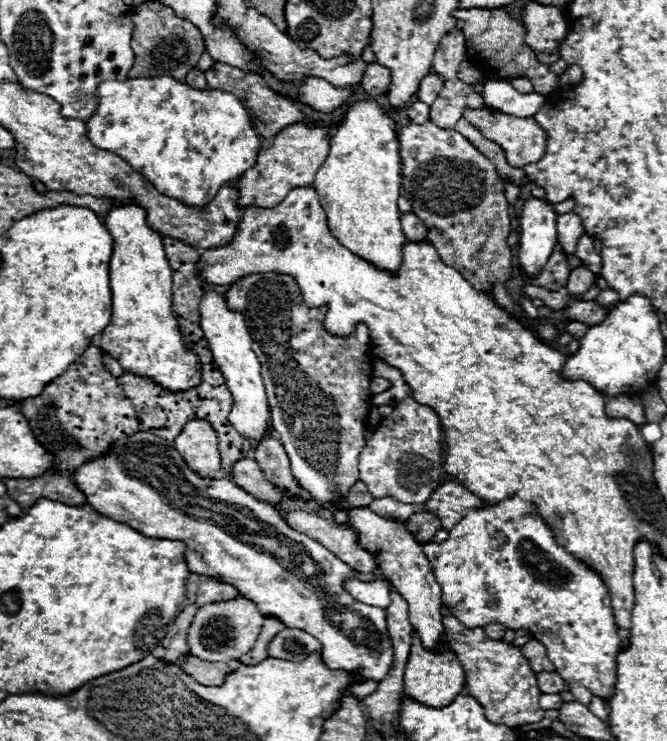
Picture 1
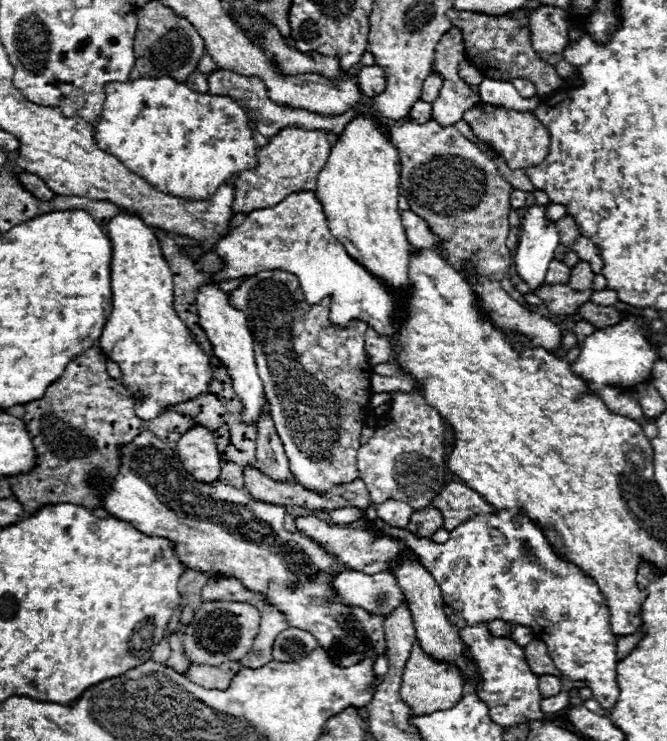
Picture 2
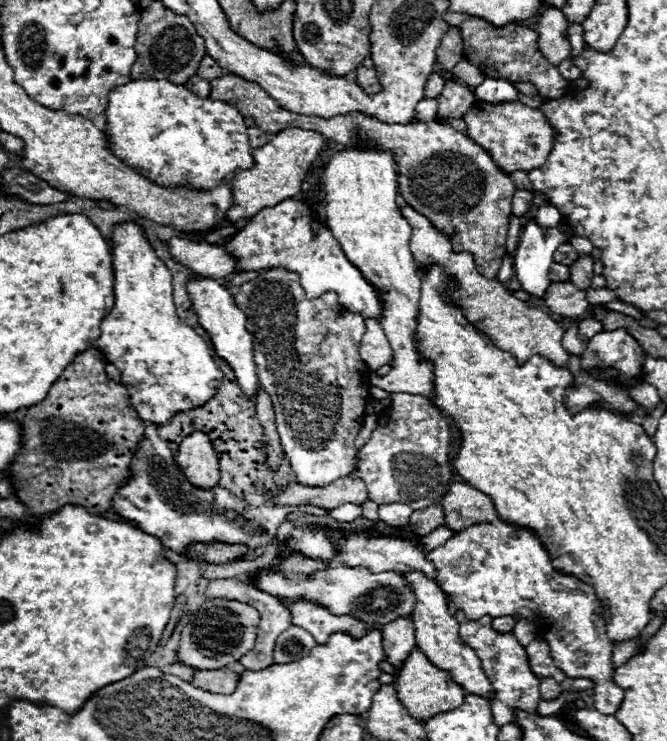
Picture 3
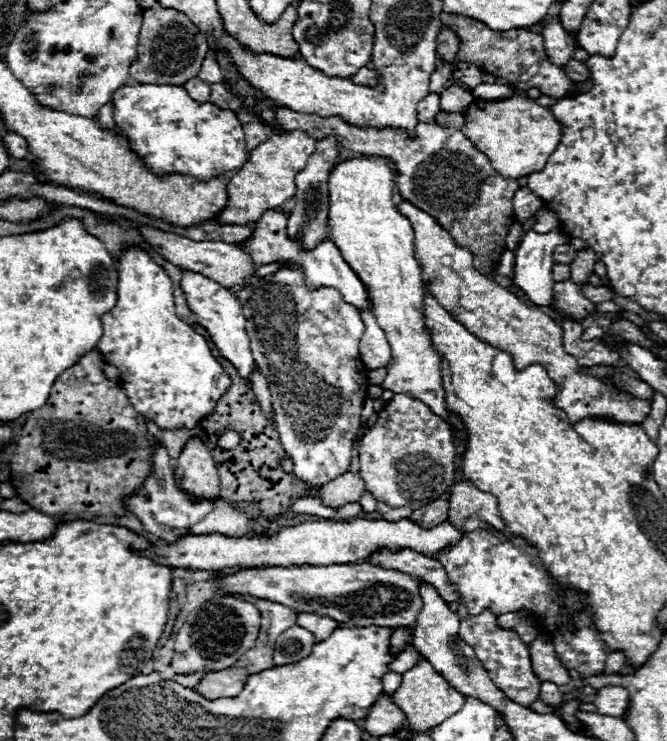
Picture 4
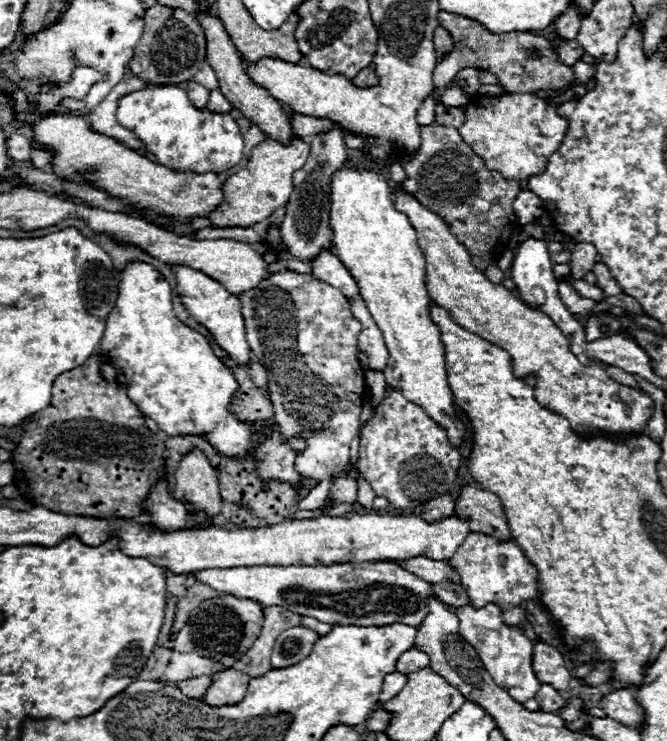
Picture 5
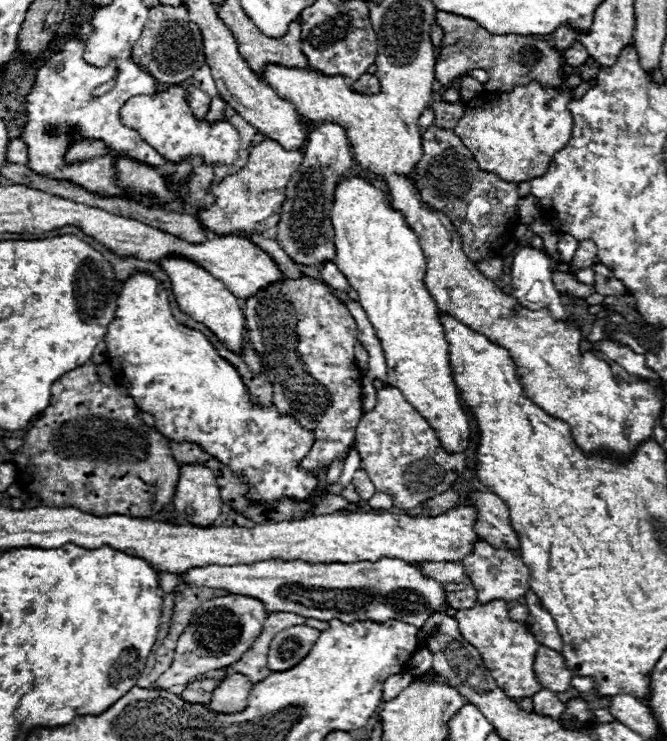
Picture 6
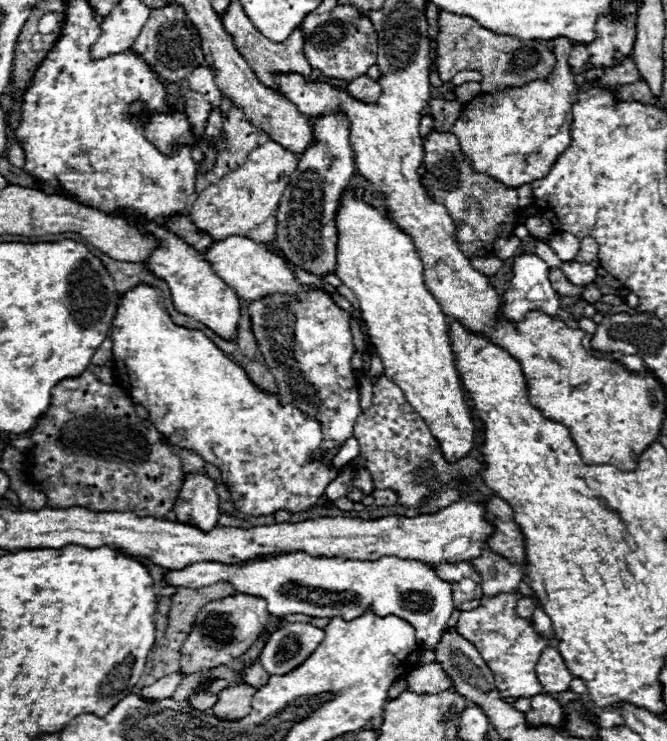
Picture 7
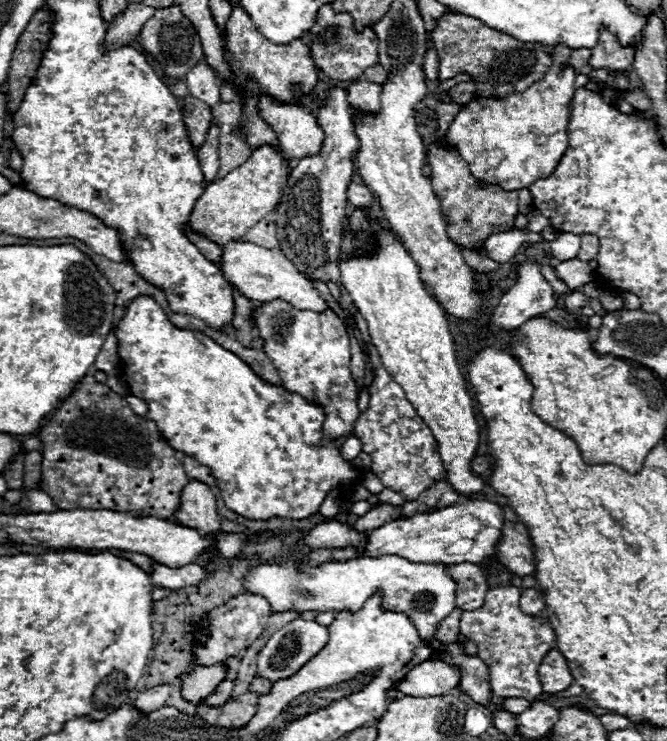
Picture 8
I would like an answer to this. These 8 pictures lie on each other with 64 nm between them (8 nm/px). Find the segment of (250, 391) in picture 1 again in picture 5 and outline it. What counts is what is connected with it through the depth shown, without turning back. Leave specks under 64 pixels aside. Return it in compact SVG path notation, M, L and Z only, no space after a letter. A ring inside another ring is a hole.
M172 266L174 274L176 274L176 292L182 300L182 304L186 306L186 310L190 312L190 316L200 322L202 326L206 326L210 330L210 334L214 336L214 340L218 342L218 346L222 350L226 350L226 354L230 358L234 358L238 364L248 366L250 362L250 348L246 342L246 330L244 330L244 316L242 316L242 304L238 300L238 296L230 294L220 282L216 282L214 278L206 276L204 272L198 272L190 266Z

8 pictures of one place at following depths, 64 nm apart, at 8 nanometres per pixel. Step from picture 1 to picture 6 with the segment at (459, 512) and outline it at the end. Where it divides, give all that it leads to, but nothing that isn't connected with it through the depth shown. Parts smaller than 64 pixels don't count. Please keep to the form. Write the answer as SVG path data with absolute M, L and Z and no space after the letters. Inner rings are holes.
M474 492L470 504L478 510L476 534L494 548L510 548L520 552L520 540L510 524L510 510L492 492Z

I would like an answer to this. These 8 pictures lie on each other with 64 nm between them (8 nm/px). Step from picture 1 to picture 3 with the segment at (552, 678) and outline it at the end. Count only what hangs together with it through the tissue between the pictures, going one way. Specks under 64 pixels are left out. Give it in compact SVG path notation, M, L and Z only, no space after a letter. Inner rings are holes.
M542 678L540 680L540 696L542 700L556 700L562 694L562 688L556 680L552 678Z

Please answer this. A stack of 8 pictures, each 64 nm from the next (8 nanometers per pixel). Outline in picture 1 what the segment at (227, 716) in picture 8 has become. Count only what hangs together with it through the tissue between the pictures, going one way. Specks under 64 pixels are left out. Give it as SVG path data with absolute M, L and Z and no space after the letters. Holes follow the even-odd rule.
M188 656L186 662L182 664L182 670L186 674L190 674L198 684L202 686L220 686L224 684L224 678L238 670L240 662L238 660L230 660L230 662L204 662L198 660L194 656Z

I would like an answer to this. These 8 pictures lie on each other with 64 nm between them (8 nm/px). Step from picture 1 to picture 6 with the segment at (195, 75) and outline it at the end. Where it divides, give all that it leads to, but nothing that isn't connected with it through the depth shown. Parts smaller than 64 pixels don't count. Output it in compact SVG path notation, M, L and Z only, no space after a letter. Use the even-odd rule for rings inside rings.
M188 86L188 90L186 90L186 102L188 102L192 114L194 114L198 120L202 120L202 118L208 114L210 98L208 98L206 92L202 92L202 90L194 88L194 86Z

